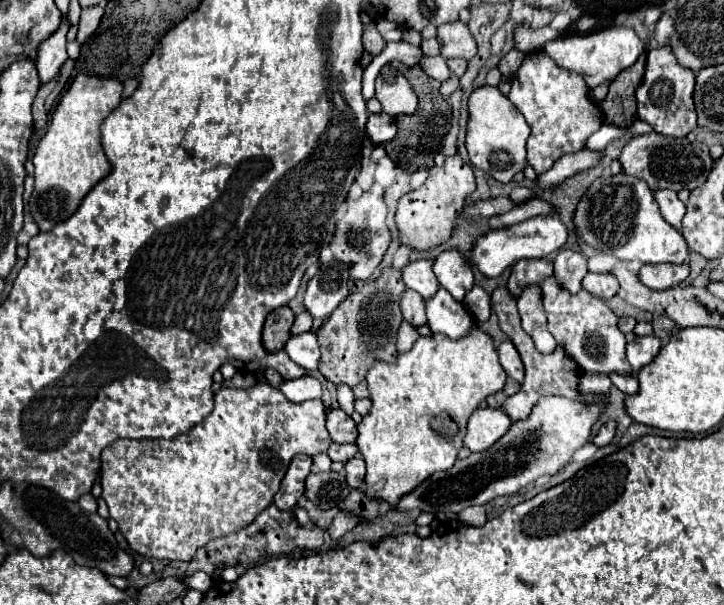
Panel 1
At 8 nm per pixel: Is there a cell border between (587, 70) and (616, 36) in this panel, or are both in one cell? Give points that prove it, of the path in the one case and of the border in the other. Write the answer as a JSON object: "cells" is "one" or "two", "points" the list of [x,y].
{"cells":"one","points":[[600,52]]}

